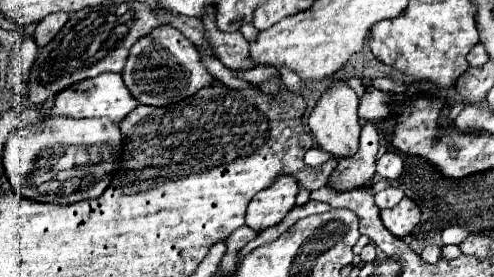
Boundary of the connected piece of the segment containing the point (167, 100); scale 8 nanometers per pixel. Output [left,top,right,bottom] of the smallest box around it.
[122,26,212,106]

